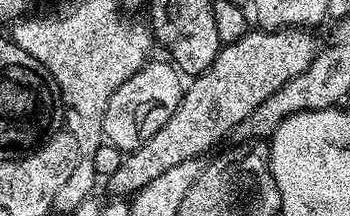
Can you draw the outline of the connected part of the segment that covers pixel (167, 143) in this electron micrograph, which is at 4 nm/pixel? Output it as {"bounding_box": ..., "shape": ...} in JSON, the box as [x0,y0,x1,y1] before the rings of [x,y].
{"bounding_box":[106,27,318,199],"shape":[[[304,27],[295,29],[253,28],[242,39],[223,46],[219,55],[206,71],[187,82],[184,97],[178,103],[174,115],[166,119],[162,131],[148,141],[139,142],[133,153],[124,153],[122,167],[106,179],[113,198],[128,199],[137,193],[150,179],[158,179],[170,167],[178,163],[203,158],[207,149],[215,150],[227,133],[231,134],[255,109],[262,107],[274,91],[286,82],[302,75],[310,67],[318,52],[315,32]]]}

